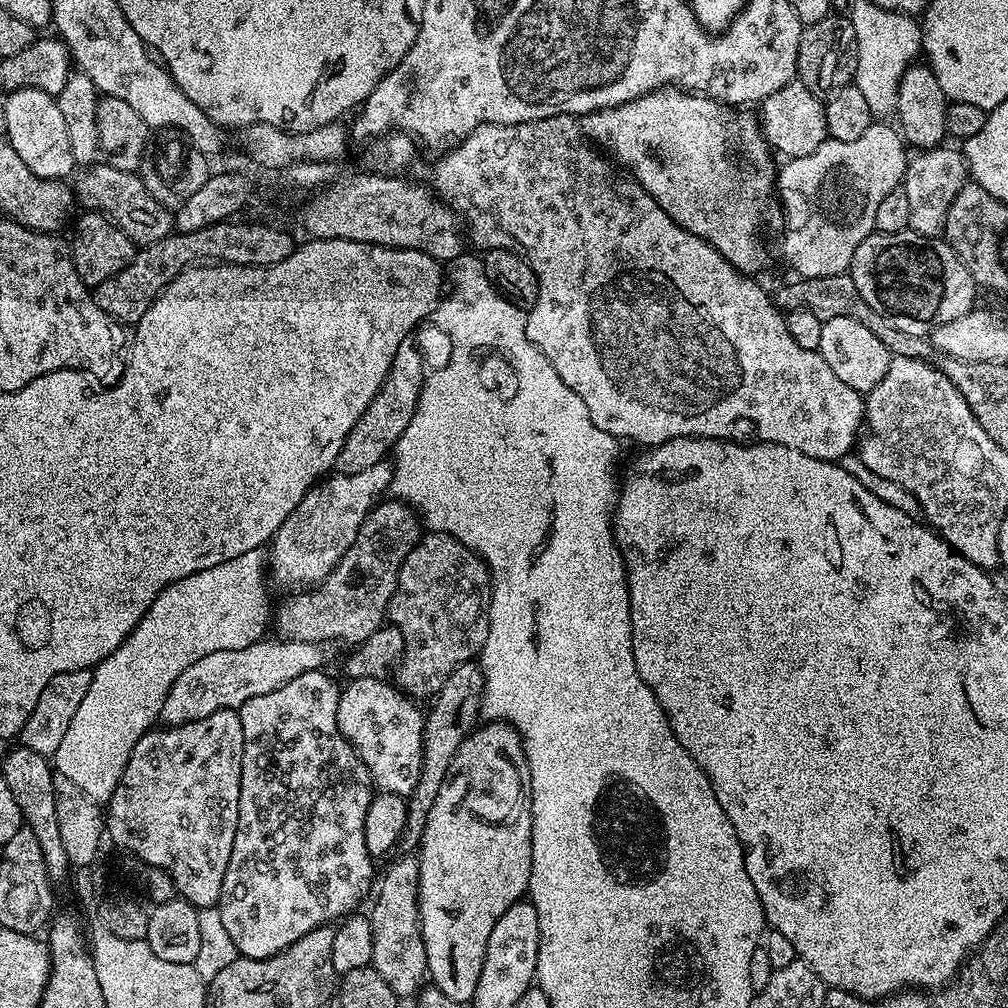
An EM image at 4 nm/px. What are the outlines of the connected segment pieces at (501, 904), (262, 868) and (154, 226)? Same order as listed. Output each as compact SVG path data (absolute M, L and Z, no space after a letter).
M488 722L483 726L477 727L464 739L462 746L458 746L454 754L454 762L450 762L450 770L446 770L446 778L438 790L438 798L434 798L434 806L430 806L430 816L426 818L426 826L418 849L420 862L418 910L420 911L420 933L422 942L426 946L428 976L438 991L463 1006L474 998L474 989L478 986L479 975L482 974L482 962L486 958L486 942L490 938L490 930L494 930L494 922L498 922L498 918L502 918L502 914L506 914L510 906L525 899L532 865L532 779L528 769L528 759L524 753L524 743L508 724Z
M321 670L318 672L307 672L306 674L298 674L298 678L294 678L291 682L286 682L286 686L278 686L278 690L270 690L270 694L258 694L258 698L250 698L246 703L238 709L240 721L242 722L242 734L244 735L244 753L242 754L242 782L240 783L240 797L238 798L238 830L234 834L234 850L230 854L230 866L226 866L226 878L222 878L222 894L218 905L221 914L222 923L226 926L227 933L230 934L231 941L237 947L239 955L246 958L270 958L274 954L278 954L282 950L286 950L286 946L290 946L294 942L298 942L298 938L302 938L302 934L310 934L310 930L315 928L325 927L329 922L339 921L341 918L355 913L356 908L360 904L360 899L369 892L374 884L374 876L372 880L372 864L374 858L366 850L366 836L364 827L366 826L366 810L370 810L370 802L374 795L372 785L372 775L368 772L368 767L362 762L362 758L358 758L358 754L350 746L350 742L346 742L346 738L338 730L338 698L340 697L341 685L335 684L330 677L327 676L327 671Z
M97 162L85 167L75 177L75 180L75 199L78 201L79 207L104 213L132 239L133 244L137 246L153 244L172 235L174 216L169 205L159 204L154 198L154 194L150 194L150 190L146 190L143 179L137 173L118 170L107 162Z

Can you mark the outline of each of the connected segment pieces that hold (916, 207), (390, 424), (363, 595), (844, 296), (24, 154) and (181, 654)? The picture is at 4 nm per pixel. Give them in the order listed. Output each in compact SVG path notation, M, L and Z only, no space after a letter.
M941 146L917 151L909 159L908 168L904 172L902 187L906 194L906 203L910 205L908 228L920 236L936 238L943 233L950 202L954 202L958 190L962 190L962 186L969 179L963 151L956 149L955 152L948 147Z
M411 339L403 340L398 346L398 354L394 354L394 362L386 374L380 387L380 393L372 399L370 406L358 418L354 430L346 438L342 450L338 454L335 467L346 474L358 474L358 470L370 470L370 466L381 463L384 455L395 449L398 438L402 438L402 430L410 426L410 418L414 418L420 391L426 379L426 367L418 349L412 345Z
M388 498L377 503L372 513L362 522L350 550L342 554L342 558L334 566L334 570L330 570L328 577L307 590L300 590L289 595L292 597L282 601L277 612L275 609L274 628L280 631L277 633L285 640L325 646L331 645L331 640L345 640L348 646L355 646L361 644L366 638L370 638L374 630L385 627L388 604L392 601L392 595L396 589L400 567L406 554L410 554L412 547L419 542L421 535L422 520L414 511L413 505L395 498Z
M848 272L826 274L822 278L805 276L793 279L793 281L793 284L784 284L777 292L774 292L776 306L781 312L814 314L821 321L830 318L854 318L854 322L862 322L862 326L866 326L866 330L870 330L870 334L879 338L888 348L889 353L896 354L901 351L902 333L898 330L898 326L894 326L894 322L890 322L885 316L878 314L878 310L874 310L874 306L870 306L870 302L866 302L866 298L862 298L862 294L858 294L858 286L854 286L854 278Z
M19 88L3 98L2 106L6 110L6 130L3 135L26 162L26 166L40 179L64 180L71 177L78 165L74 150L70 150L66 118L62 118L62 110L58 110L56 97L46 94L46 90Z
M259 548L165 586L158 598L154 598L138 626L134 626L132 633L120 643L118 650L111 652L91 669L90 690L86 690L86 698L82 698L82 703L74 713L70 730L66 730L66 735L58 745L54 757L55 771L70 778L70 782L74 782L74 786L78 786L78 790L82 790L82 794L86 794L86 798L95 804L107 805L122 778L134 746L160 720L160 711L170 686L174 686L174 678L178 678L186 666L194 666L198 658L206 658L206 654L218 654L218 650L242 650L265 639L267 632L264 631L270 628L267 587L266 560Z

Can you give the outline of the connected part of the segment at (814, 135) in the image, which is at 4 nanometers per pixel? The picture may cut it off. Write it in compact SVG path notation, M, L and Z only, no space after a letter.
M799 82L782 86L782 90L774 90L774 94L762 101L758 108L758 123L773 153L780 155L781 152L788 160L814 154L814 150L829 139L824 106L825 101L817 93Z

